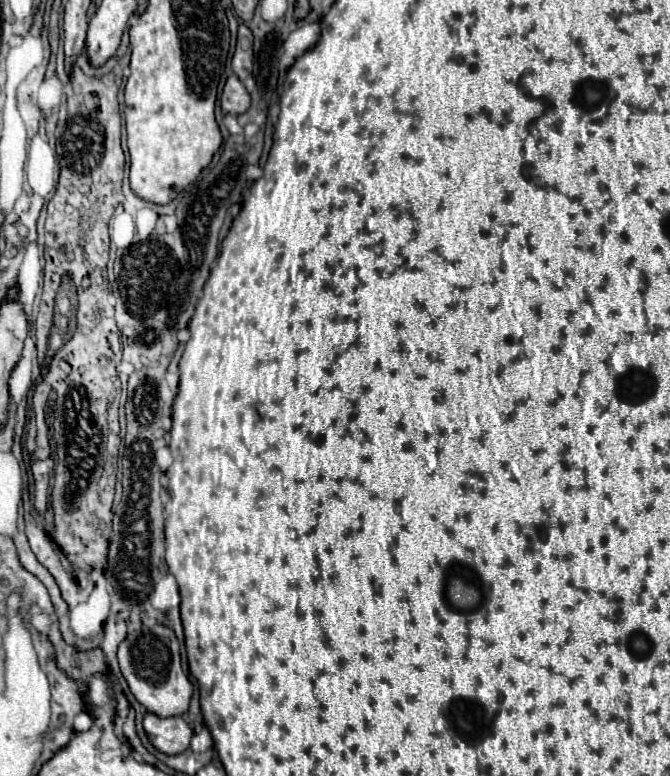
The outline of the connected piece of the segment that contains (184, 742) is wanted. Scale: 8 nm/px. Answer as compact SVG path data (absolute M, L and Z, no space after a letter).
M156 714L144 716L144 732L152 746L162 754L182 754L192 738L192 728L182 716L158 718Z

